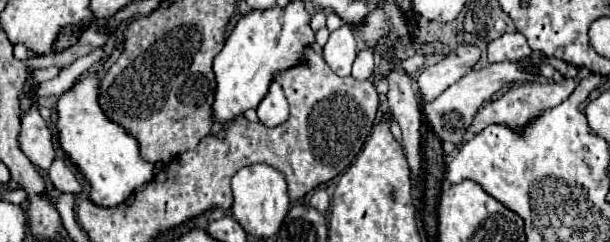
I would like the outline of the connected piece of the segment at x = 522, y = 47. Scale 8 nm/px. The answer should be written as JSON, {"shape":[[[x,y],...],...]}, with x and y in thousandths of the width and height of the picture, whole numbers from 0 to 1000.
{"shape":[[[825,140],[798,190],[798,248],[811,256],[861,256],[870,231],[870,198],[857,140]]]}

